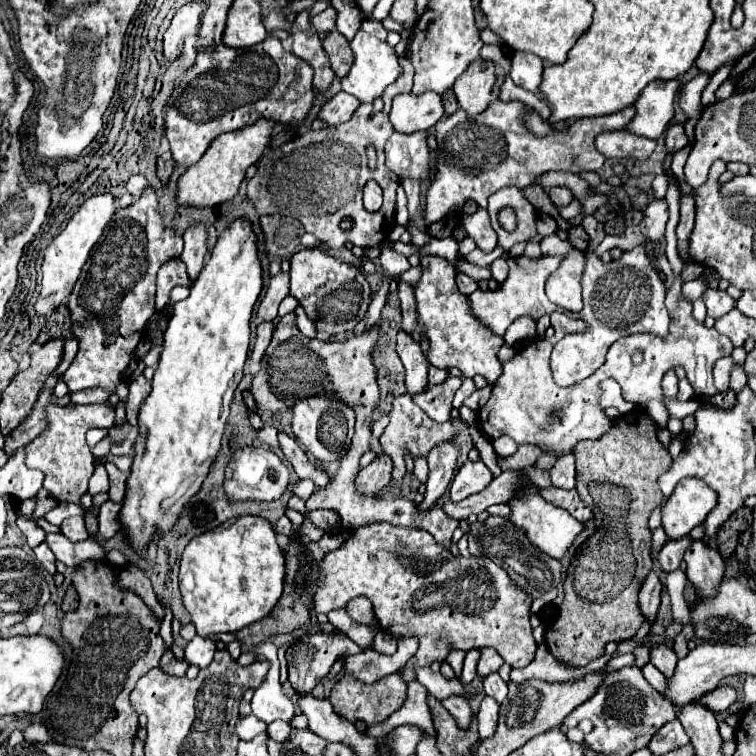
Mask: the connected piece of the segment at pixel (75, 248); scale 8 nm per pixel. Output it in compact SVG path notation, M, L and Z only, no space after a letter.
M109 193L103 195L93 195L89 197L77 213L73 213L73 217L69 219L69 223L65 225L65 229L51 241L51 245L45 251L45 259L41 265L43 271L43 281L41 281L41 293L39 299L35 303L35 311L37 315L51 315L73 291L75 281L79 279L79 273L85 265L85 261L89 259L89 253L93 249L93 245L99 241L105 225L109 223L109 219L115 213L115 199Z

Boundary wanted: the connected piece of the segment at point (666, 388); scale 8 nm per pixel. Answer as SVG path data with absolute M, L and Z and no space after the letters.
M671 369L671 371L667 371L665 373L665 377L663 377L663 393L665 393L665 397L669 397L669 399L677 399L677 375L675 375L675 371Z

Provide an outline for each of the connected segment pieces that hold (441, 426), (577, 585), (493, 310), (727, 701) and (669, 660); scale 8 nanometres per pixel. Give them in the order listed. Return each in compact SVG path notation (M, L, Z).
M399 395L397 399L393 399L393 407L389 411L389 425L385 427L383 435L379 437L383 451L393 459L393 479L401 481L407 473L405 467L405 455L409 453L411 459L415 459L417 455L427 455L437 443L453 443L457 439L457 429L453 421L447 423L435 423L433 419L429 419L411 399L411 395Z
M641 409L615 419L613 429L597 441L581 441L573 449L577 457L577 493L593 509L599 529L579 547L563 585L563 603L557 621L545 633L547 649L557 661L583 667L603 655L603 647L615 639L631 639L643 625L637 595L651 571L647 519L663 503L657 487L659 475L669 471L673 459L657 441L657 423Z
M541 256L539 259L529 259L529 257L509 257L509 275L507 279L495 289L495 291L475 291L469 295L471 311L481 319L495 335L501 335L507 331L507 327L519 319L519 317L533 317L539 319L545 313L553 313L561 307L551 303L545 293L545 284L548 277L560 265L561 257Z
M719 685L713 691L701 695L701 699L697 699L693 703L701 703L703 707L709 707L709 711L713 711L713 713L723 713L735 701L737 701L737 689L731 685Z
M649 643L649 647L653 647L653 655L651 655L651 663L665 675L673 675L675 667L677 667L677 661L679 657L675 655L675 651L671 647L665 647L665 645L659 645L659 643Z

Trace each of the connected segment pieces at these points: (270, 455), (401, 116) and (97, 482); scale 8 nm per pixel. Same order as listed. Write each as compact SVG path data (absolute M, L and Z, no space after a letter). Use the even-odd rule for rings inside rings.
M245 445L241 449L235 449L233 467L229 461L223 489L229 501L273 501L285 493L287 485L289 485L289 467L281 457L277 457L273 451L265 447Z
M433 91L423 95L397 95L389 113L391 125L397 133L415 133L431 129L443 115L441 97Z
M97 465L93 477L89 479L89 495L97 495L97 493L103 493L103 491L107 491L107 489L109 489L107 471L105 471L103 465Z

